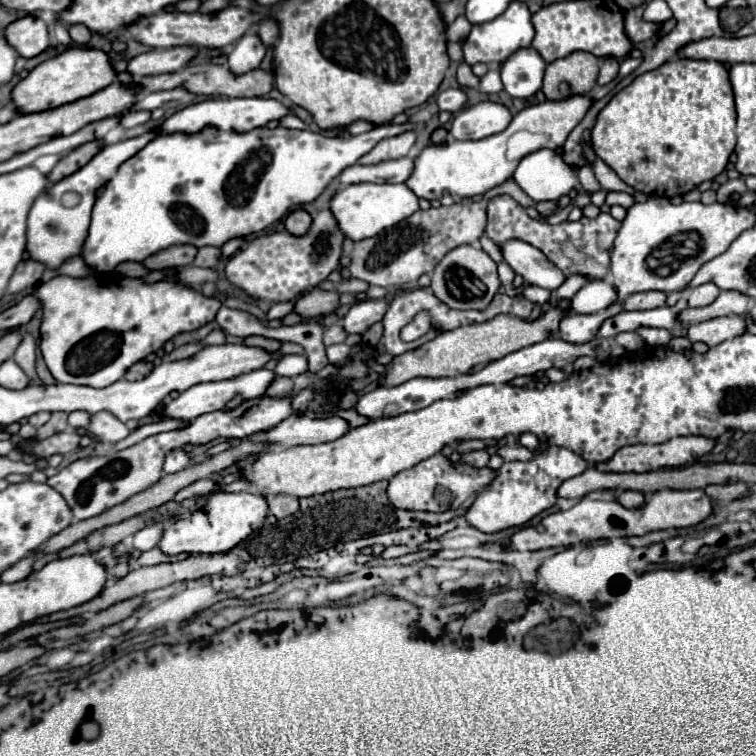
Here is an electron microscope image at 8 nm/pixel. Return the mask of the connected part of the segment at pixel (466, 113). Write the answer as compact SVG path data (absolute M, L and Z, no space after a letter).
M483 100L453 114L449 134L455 140L481 140L491 134L503 132L509 126L511 118L511 112L503 104Z

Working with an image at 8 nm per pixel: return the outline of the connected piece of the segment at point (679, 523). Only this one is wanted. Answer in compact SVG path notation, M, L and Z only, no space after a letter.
M657 490L645 494L645 506L641 508L623 508L619 502L579 502L569 510L553 512L541 520L539 526L519 528L509 536L503 546L511 550L541 550L549 546L573 546L579 542L615 538L615 536L641 536L651 530L665 528L687 528L703 522L713 510L713 502L703 490Z

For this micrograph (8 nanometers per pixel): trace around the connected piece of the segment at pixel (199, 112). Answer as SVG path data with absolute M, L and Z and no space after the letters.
M207 98L203 102L191 104L187 108L179 110L179 112L175 112L173 116L169 116L161 124L161 130L167 132L167 134L173 134L173 132L199 132L201 128L205 128L209 124L219 124L221 120L231 120L233 130L247 132L251 128L265 126L271 120L281 120L287 114L291 114L291 108L287 108L283 102L279 102L275 98Z

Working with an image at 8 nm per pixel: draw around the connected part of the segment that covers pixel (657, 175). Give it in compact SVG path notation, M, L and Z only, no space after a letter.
M671 58L657 70L637 76L611 98L597 116L591 140L595 154L637 192L667 198L685 194L723 172L735 148L735 104L729 72L713 60Z

